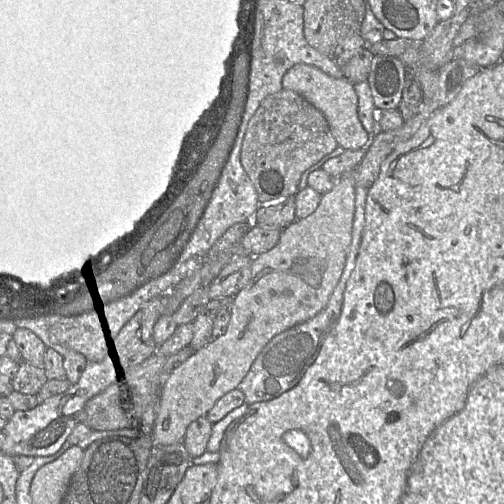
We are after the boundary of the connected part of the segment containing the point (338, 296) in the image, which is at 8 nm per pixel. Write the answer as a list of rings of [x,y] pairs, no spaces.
[[[355,186],[355,212],[352,226],[352,240],[349,246],[346,263],[340,280],[332,292],[325,308],[314,317],[297,324],[273,337],[262,349],[253,362],[247,375],[238,385],[248,405],[272,400],[293,388],[301,379],[306,369],[321,348],[325,336],[332,329],[340,316],[346,283],[354,270],[358,255],[362,231],[365,224],[365,207],[368,188]]]

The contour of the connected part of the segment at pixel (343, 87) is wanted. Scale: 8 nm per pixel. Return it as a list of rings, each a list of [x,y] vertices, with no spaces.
[[[296,64],[290,68],[282,78],[283,89],[291,90],[322,112],[338,146],[344,150],[365,149],[371,140],[358,117],[358,96],[354,85],[345,77],[333,78],[319,68]]]

